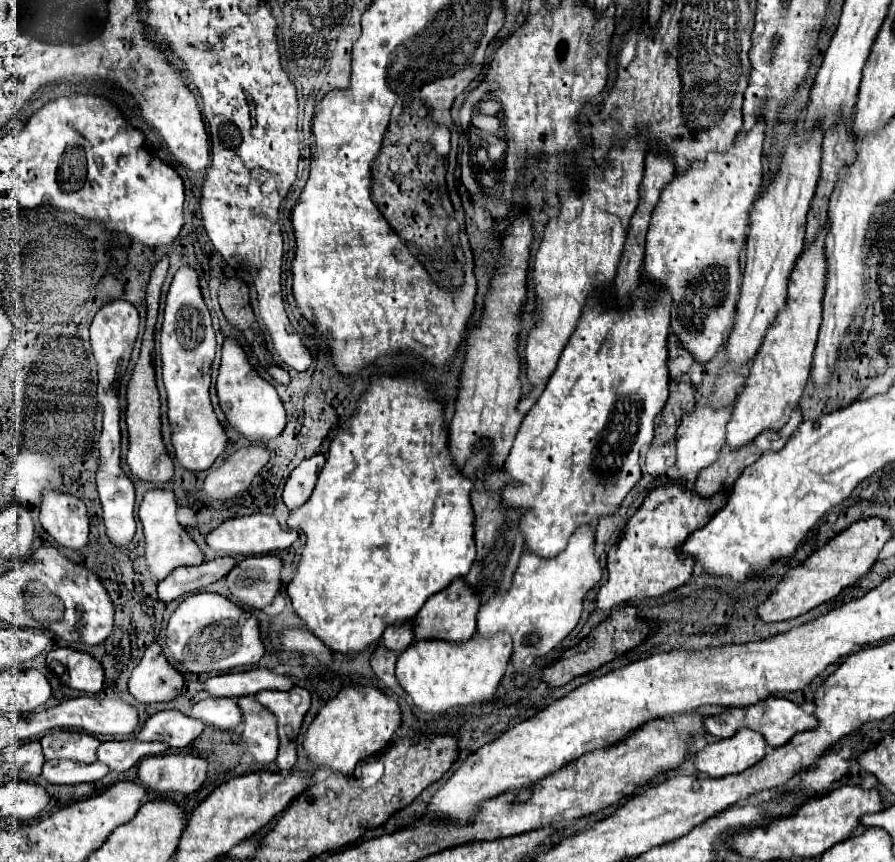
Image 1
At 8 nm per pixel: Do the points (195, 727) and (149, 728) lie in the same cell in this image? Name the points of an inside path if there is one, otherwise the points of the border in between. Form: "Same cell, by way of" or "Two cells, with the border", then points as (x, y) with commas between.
Same cell, by way of (170, 716)

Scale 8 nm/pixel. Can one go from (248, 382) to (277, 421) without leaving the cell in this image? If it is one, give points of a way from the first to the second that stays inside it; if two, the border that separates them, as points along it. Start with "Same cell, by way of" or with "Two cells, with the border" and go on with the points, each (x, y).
Same cell, by way of (260, 403)

